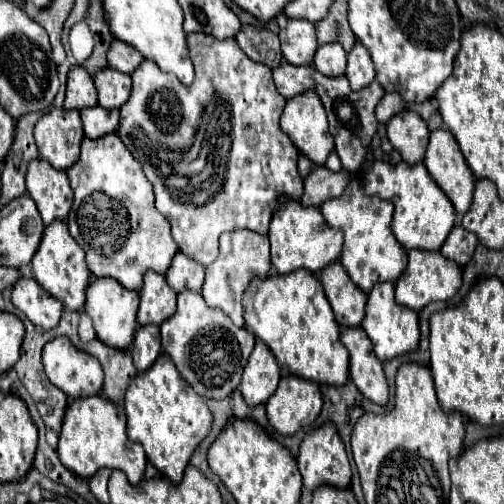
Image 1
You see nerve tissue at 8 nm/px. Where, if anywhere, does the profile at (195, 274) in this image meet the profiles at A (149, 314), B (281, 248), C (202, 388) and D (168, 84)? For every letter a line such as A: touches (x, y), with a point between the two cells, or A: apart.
A: touches (169, 284)
B: apart
C: touches (190, 290)
D: touches (193, 258)

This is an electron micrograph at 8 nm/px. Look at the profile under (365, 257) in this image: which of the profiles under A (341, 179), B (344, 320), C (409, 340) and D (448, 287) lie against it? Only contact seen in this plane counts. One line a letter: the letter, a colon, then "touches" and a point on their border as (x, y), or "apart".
A: touches (340, 195)
B: touches (350, 278)
C: touches (379, 282)
D: touches (404, 268)

